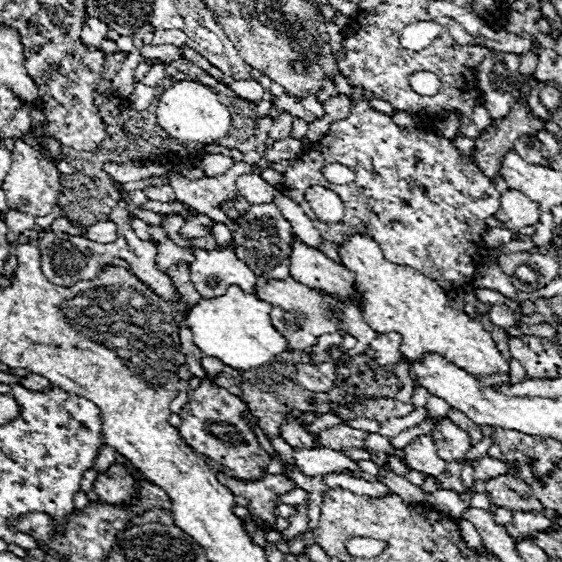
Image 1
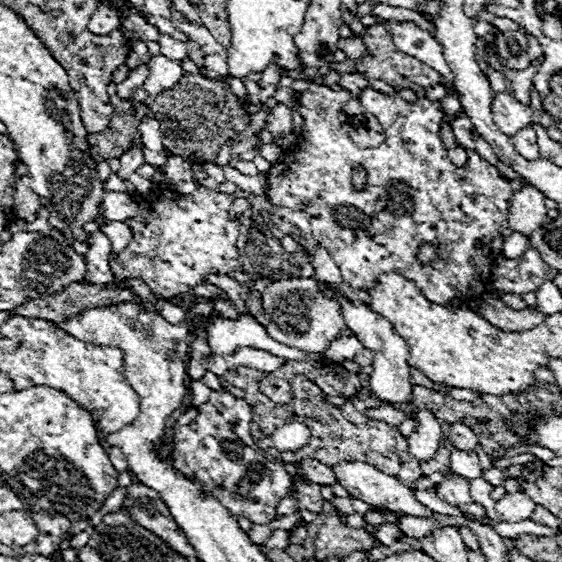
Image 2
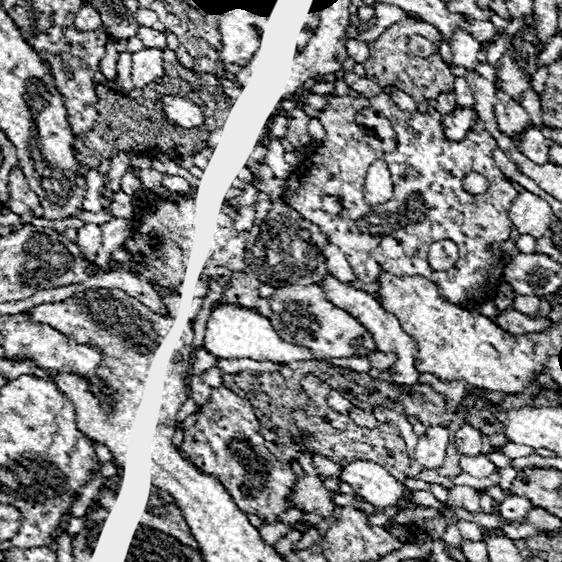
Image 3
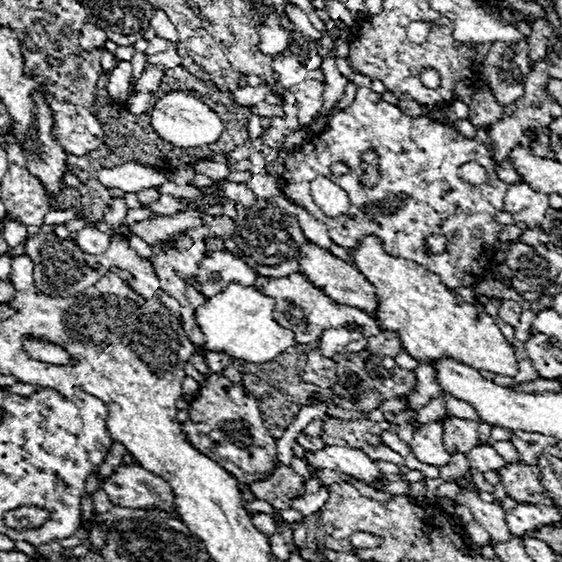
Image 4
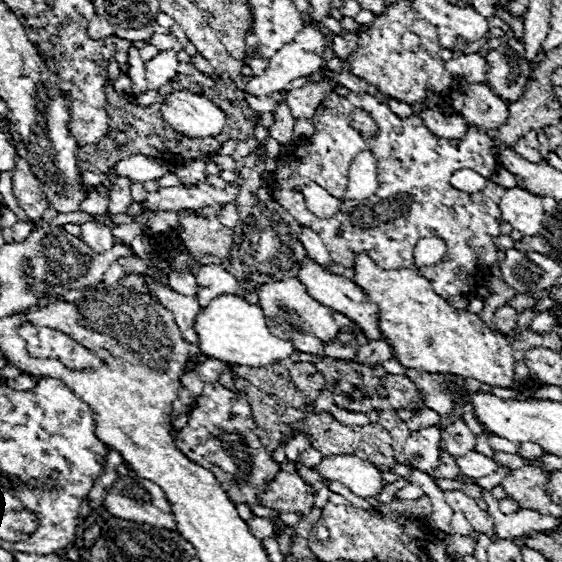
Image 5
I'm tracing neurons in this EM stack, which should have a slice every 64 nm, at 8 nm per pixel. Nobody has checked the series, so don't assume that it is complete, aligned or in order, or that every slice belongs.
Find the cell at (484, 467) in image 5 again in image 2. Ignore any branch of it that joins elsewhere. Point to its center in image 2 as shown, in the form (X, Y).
(465, 464)

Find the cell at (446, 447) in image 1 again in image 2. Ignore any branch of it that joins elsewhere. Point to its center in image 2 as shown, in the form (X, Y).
(462, 437)

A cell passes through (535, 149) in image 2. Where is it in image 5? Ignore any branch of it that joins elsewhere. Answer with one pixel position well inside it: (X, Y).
(528, 146)

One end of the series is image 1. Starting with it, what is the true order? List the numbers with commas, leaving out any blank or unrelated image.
1, 4, 5, 3, 2

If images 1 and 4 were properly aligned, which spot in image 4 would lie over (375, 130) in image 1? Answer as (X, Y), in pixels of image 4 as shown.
(381, 123)

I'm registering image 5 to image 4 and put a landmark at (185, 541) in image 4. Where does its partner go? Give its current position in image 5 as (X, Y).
(179, 548)

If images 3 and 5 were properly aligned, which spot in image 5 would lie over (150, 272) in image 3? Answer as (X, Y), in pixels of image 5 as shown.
(156, 274)

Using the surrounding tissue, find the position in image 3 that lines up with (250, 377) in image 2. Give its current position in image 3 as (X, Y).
(255, 379)

